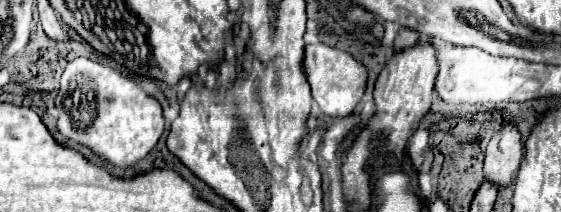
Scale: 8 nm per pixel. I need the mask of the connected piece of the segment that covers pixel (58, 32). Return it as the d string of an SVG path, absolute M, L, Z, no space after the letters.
M50 18L48 22L44 22L44 32L54 40L70 40L70 36L66 34L66 30L62 28L62 22L58 18Z

